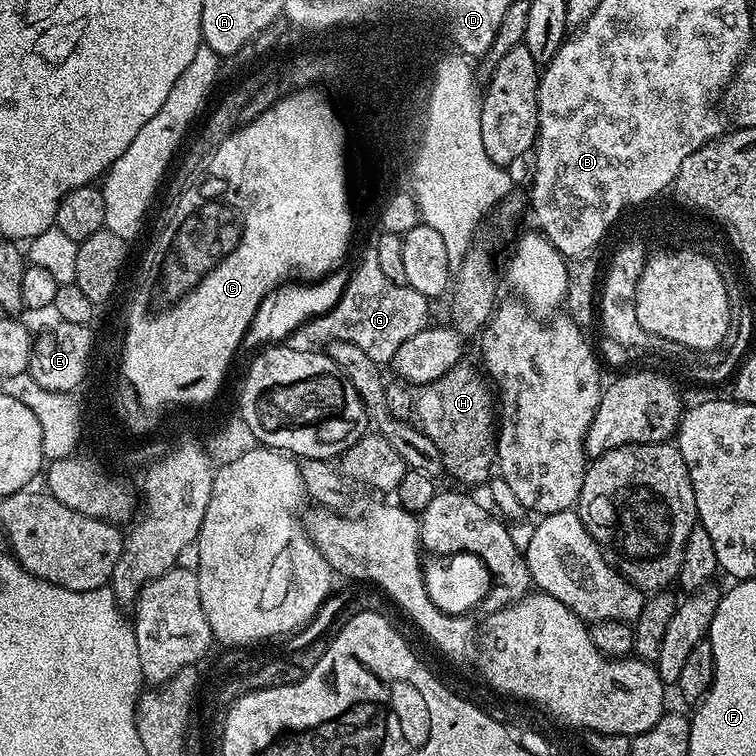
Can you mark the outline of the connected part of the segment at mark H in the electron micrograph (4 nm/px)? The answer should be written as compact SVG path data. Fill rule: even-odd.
M469 362L454 365L442 378L429 384L419 385L414 392L414 420L421 432L427 434L430 442L438 446L441 457L452 463L452 472L466 484L480 484L494 472L496 459L496 434L498 431L498 412L494 407L494 392L485 373Z

